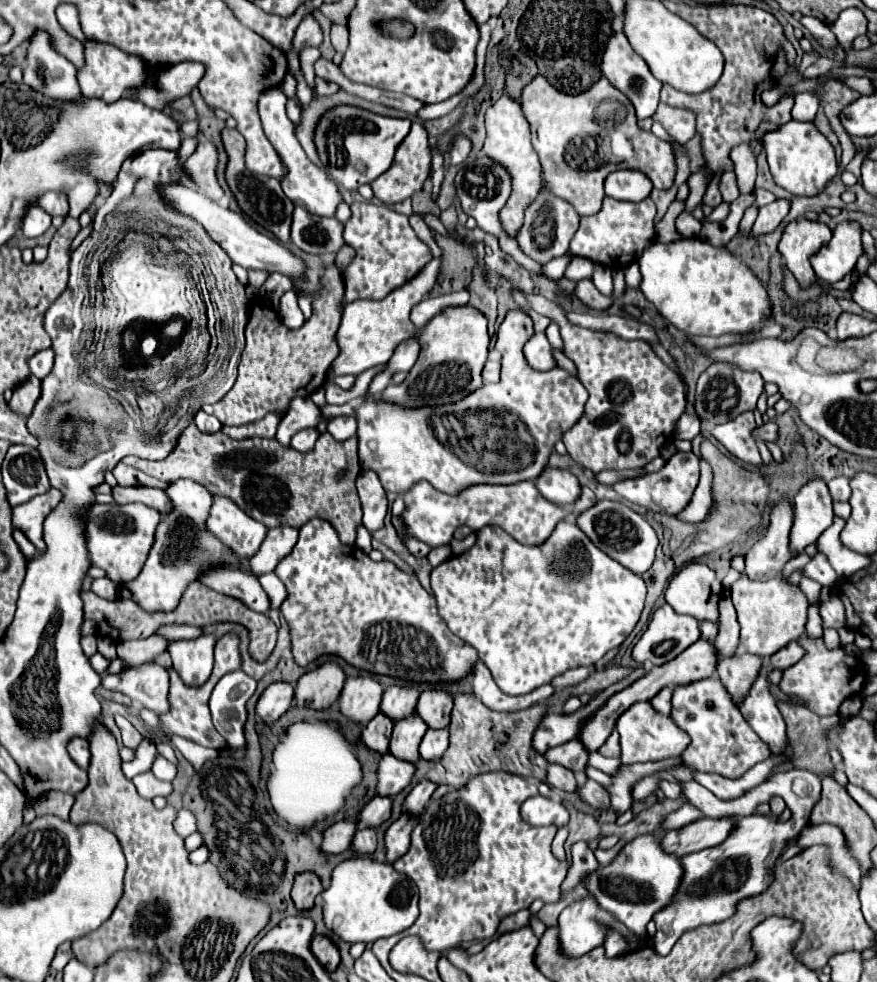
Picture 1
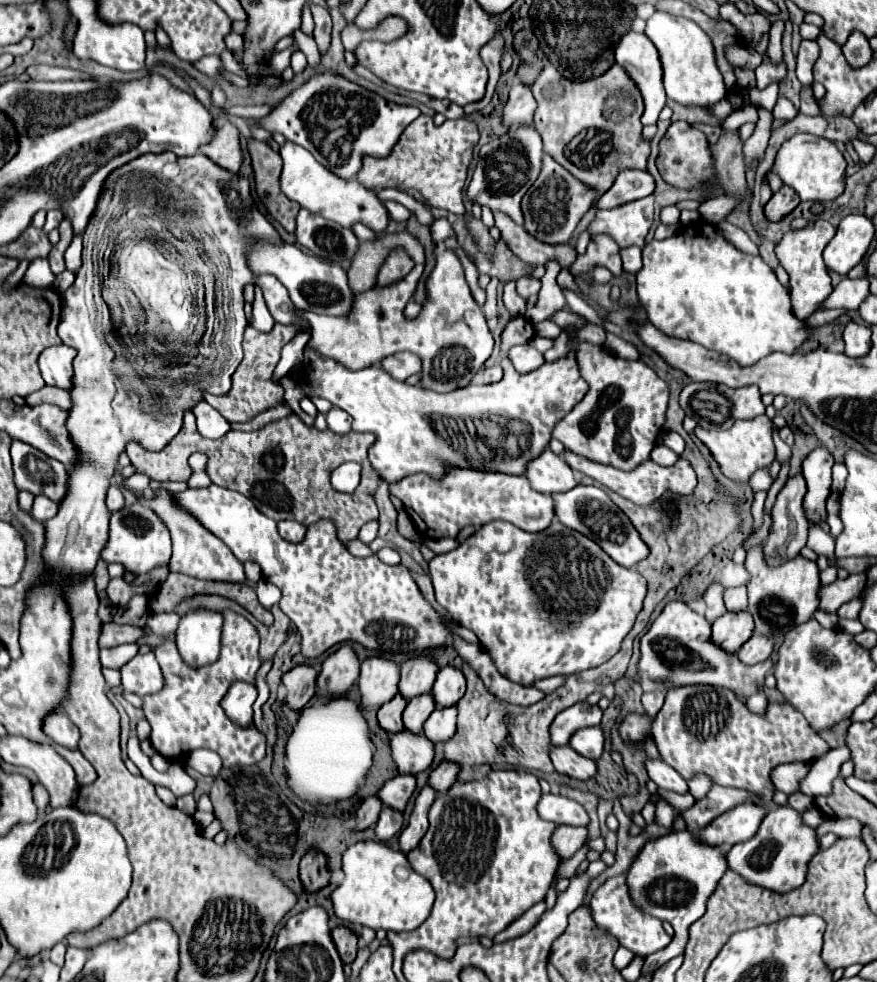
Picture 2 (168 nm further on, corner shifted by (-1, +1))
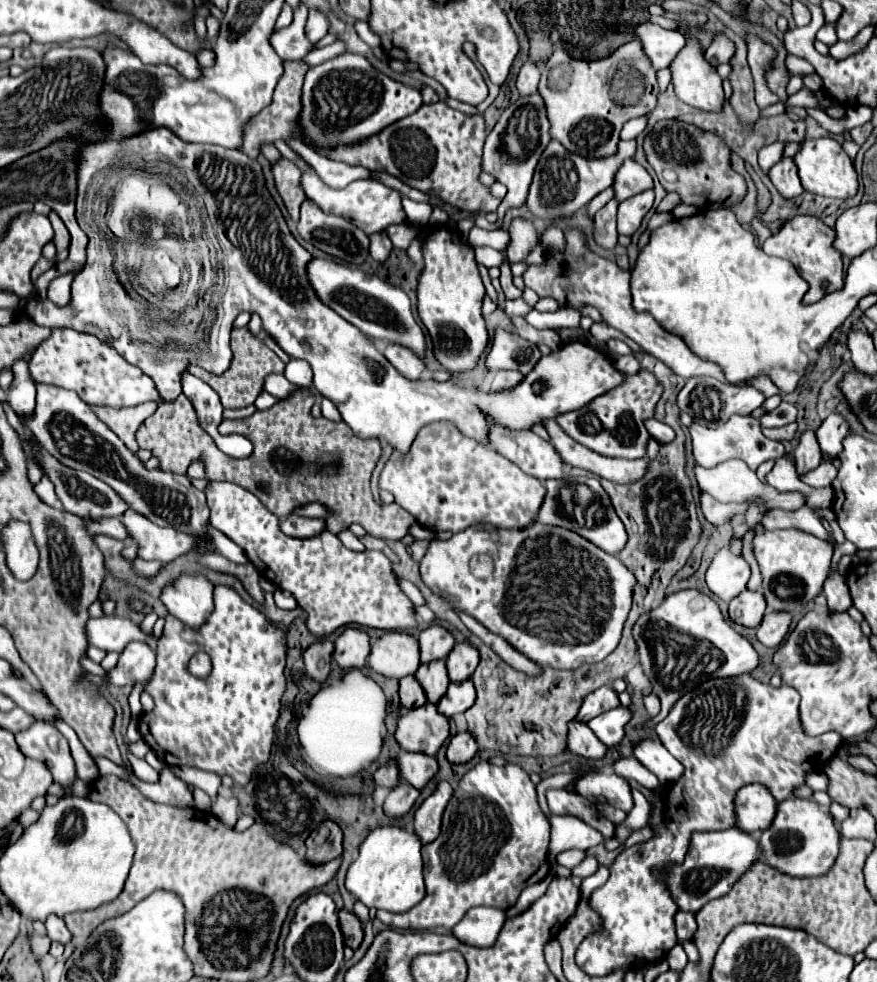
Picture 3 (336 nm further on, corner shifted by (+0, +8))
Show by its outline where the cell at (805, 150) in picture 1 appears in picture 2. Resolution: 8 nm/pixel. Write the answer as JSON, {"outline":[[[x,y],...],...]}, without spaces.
{"outline":[[[799,132],[787,142],[783,142],[783,146],[777,152],[771,172],[777,174],[783,180],[783,184],[791,186],[799,194],[801,200],[825,202],[825,200],[837,198],[843,192],[841,180],[845,176],[845,166],[847,166],[845,158],[833,142],[819,138],[815,134]]]}

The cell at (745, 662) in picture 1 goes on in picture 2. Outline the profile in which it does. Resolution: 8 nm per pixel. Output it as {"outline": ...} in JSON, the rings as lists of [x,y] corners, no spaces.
{"outline":[[[751,636],[737,652],[737,658],[747,664],[747,666],[753,666],[753,664],[759,664],[763,662],[765,658],[769,658],[773,654],[773,642],[771,638],[763,638],[763,636]]]}

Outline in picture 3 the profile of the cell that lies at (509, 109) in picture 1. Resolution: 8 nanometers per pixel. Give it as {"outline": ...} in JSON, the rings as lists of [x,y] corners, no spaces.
{"outline":[[[526,61],[518,73],[518,81],[516,87],[520,91],[520,95],[532,95],[536,91],[536,85],[540,81],[540,69],[538,65],[534,65],[532,61]]]}

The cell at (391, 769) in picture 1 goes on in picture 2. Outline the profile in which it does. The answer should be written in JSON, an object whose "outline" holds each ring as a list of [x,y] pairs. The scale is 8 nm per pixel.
{"outline":[[[397,732],[389,744],[399,774],[419,774],[433,762],[433,742],[427,742],[423,734]]]}

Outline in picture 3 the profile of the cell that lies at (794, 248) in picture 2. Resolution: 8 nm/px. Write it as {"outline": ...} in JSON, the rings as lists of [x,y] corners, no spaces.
{"outline":[[[798,215],[794,219],[788,219],[782,223],[782,227],[764,241],[762,249],[768,255],[780,257],[780,259],[788,259],[790,263],[794,263],[794,267],[798,269],[798,273],[808,281],[810,289],[808,289],[808,303],[816,303],[820,301],[824,295],[838,291],[844,287],[844,269],[842,269],[842,253],[834,247],[834,239],[836,233],[834,229],[830,229],[828,225],[824,225],[818,217],[810,217],[810,215]]]}

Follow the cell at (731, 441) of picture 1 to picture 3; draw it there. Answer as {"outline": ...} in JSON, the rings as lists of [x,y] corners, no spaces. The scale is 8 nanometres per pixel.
{"outline":[[[736,415],[720,427],[706,427],[706,425],[692,423],[690,435],[692,435],[692,453],[700,467],[716,467],[718,463],[728,461],[728,459],[742,459],[752,471],[756,471],[764,461],[784,457],[784,453],[786,453],[786,449],[780,441],[770,441],[768,437],[764,437],[760,423],[756,419],[752,419],[750,415],[748,417]]]}

